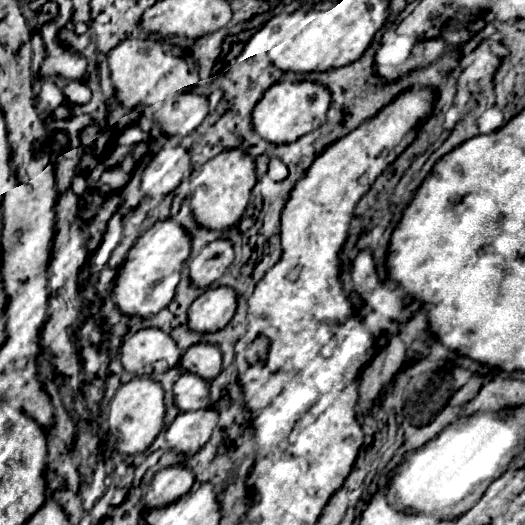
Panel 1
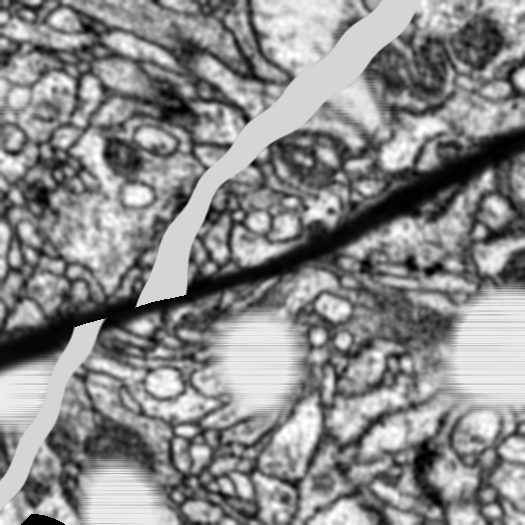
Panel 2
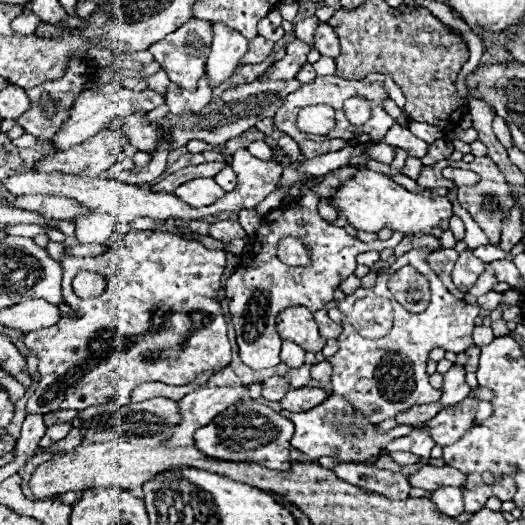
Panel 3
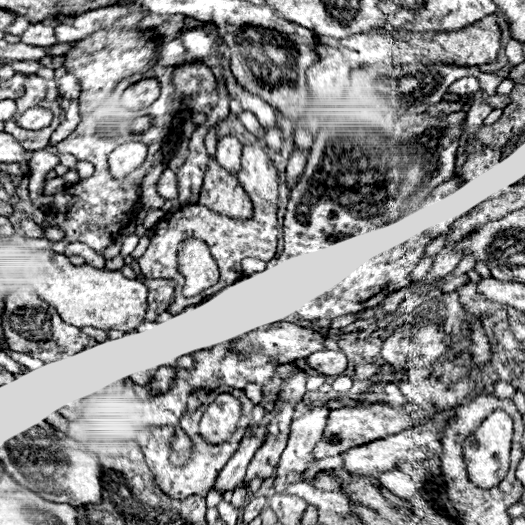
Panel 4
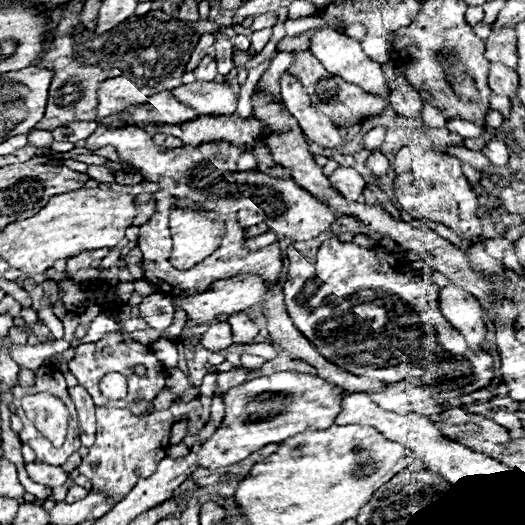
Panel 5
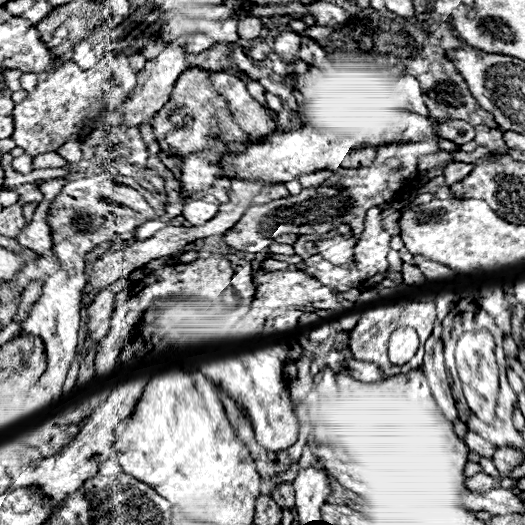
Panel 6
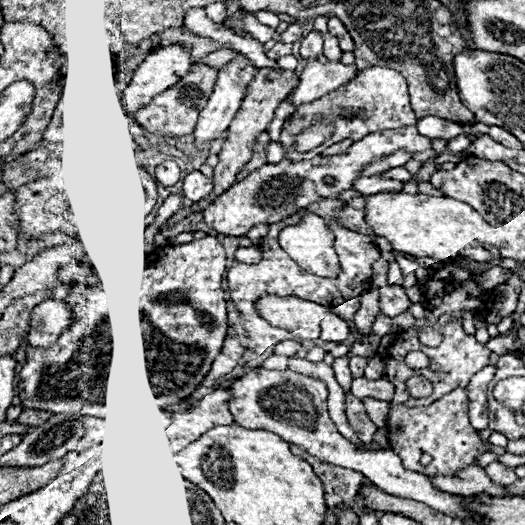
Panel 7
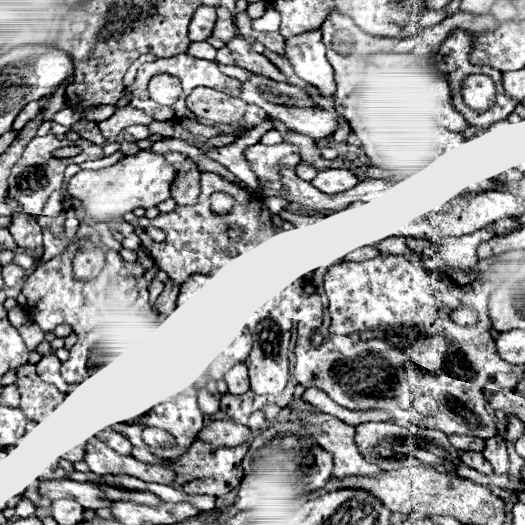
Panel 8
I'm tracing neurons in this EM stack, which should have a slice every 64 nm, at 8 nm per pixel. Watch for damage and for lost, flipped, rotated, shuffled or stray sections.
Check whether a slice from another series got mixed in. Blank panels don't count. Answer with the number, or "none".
1

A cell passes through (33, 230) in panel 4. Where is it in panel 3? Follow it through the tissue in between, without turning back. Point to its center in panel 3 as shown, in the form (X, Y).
(491, 302)

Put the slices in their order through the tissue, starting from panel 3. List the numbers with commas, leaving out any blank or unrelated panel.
3, 8, 2, 4, 7, 5, 6

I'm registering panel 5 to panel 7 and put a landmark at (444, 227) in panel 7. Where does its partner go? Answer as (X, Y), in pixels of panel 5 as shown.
(78, 217)

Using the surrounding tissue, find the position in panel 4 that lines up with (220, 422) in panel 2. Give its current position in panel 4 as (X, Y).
(238, 469)

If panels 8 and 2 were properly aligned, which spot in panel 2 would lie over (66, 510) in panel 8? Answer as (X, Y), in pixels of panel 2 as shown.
(68, 19)

